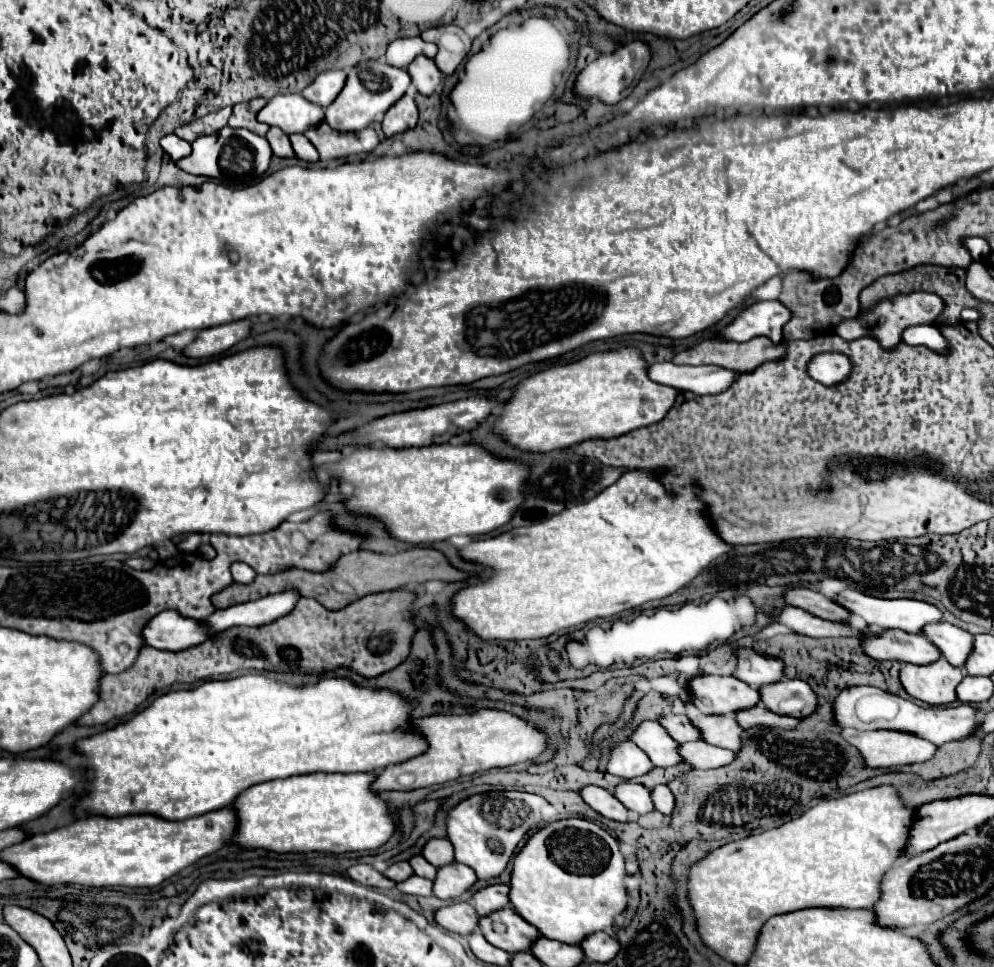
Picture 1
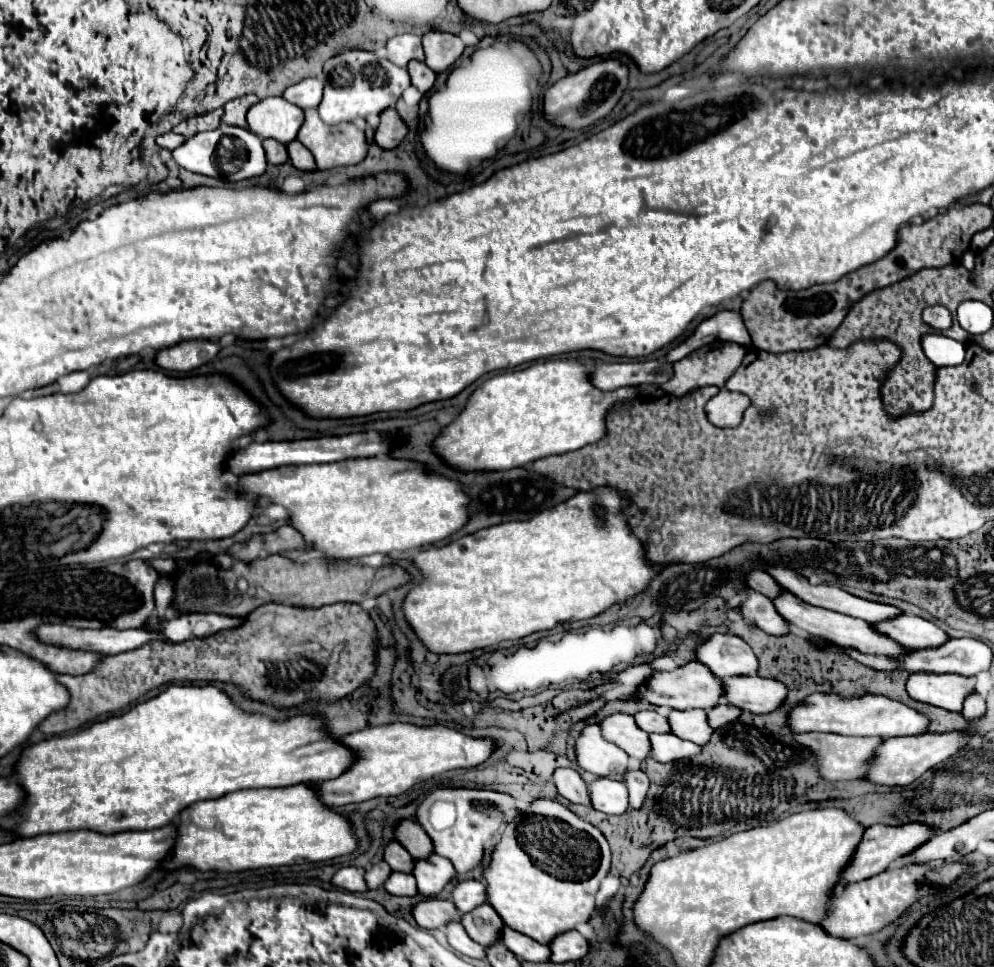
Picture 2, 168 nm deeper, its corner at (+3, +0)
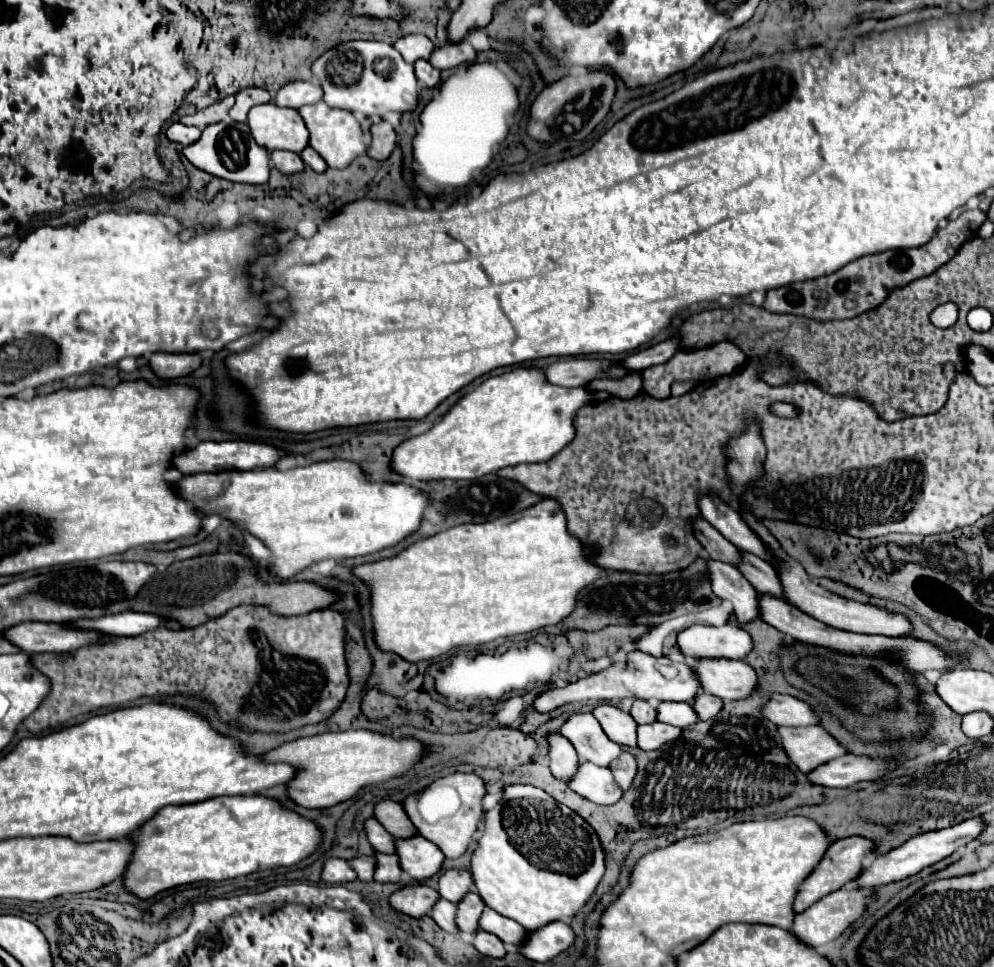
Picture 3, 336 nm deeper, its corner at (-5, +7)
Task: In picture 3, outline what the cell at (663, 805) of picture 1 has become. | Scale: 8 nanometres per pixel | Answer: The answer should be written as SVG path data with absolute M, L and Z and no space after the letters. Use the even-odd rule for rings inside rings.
M621 753L621 757L617 757L617 761L613 761L613 765L609 765L609 769L611 769L617 785L621 789L629 789L633 783L633 777L637 773L637 761L631 753Z

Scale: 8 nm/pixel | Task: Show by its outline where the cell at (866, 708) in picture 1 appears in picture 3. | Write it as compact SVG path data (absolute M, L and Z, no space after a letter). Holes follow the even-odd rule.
M777 695L769 697L769 701L761 707L761 715L775 725L789 725L789 727L805 727L817 725L819 719L803 701L791 695Z

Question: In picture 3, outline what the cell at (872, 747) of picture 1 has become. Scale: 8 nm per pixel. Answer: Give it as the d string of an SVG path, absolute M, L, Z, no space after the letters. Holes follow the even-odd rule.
M819 725L809 727L779 727L781 747L789 753L789 761L803 773L809 773L817 765L845 755L845 749Z

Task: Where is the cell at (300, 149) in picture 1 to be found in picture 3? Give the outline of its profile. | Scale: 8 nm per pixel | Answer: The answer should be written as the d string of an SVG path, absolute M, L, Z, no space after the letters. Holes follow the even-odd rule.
M305 147L303 151L301 151L301 159L303 159L303 163L307 165L307 167L311 167L313 171L317 171L317 173L323 173L325 169L327 169L327 163L321 159L321 155L317 153L317 151L313 151L311 147Z

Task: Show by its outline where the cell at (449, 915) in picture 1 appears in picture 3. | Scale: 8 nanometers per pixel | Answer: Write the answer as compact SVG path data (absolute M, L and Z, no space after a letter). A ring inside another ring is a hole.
M405 885L389 897L389 905L397 913L421 917L431 911L437 899L439 899L439 893L427 885Z

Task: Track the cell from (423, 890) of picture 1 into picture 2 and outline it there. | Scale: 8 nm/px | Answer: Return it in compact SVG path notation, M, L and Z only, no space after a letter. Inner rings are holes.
M393 872L389 880L385 882L385 890L395 896L417 896L417 884L413 880L413 874L401 874Z

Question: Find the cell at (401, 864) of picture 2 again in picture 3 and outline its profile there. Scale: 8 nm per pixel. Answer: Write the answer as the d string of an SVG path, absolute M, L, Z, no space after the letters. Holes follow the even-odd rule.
M371 817L365 821L365 833L367 833L367 841L375 851L395 853L395 839L389 833L385 833L385 829L379 825L377 819Z

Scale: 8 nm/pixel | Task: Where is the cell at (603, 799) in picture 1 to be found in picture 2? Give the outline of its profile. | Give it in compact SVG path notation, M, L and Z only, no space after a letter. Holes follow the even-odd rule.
M559 768L555 770L553 774L555 778L555 786L557 786L557 792L575 802L575 804L583 804L583 806L589 806L589 786L587 782L571 768Z

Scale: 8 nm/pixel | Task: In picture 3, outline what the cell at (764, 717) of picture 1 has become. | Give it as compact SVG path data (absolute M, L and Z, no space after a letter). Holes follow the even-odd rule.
M703 691L697 695L697 701L693 701L693 709L701 721L707 721L721 711L721 703L723 701L719 697L713 697L713 695Z

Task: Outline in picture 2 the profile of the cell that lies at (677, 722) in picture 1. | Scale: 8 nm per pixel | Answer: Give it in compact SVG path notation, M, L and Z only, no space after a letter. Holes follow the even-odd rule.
M647 710L647 712L637 712L635 714L635 722L645 730L645 732L657 732L657 734L669 734L671 728L669 728L669 722L667 718L659 716L657 712L653 710Z

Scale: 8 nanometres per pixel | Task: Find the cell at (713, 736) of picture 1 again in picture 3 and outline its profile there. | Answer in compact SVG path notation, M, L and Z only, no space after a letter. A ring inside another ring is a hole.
M659 703L657 721L683 729L683 727L689 727L691 723L695 723L697 715L689 703Z

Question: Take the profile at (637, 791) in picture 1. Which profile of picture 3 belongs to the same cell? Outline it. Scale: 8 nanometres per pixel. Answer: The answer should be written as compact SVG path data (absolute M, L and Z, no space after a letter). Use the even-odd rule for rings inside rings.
M589 761L579 765L577 773L567 781L567 787L597 805L613 805L621 797L621 789L613 781L611 771Z

